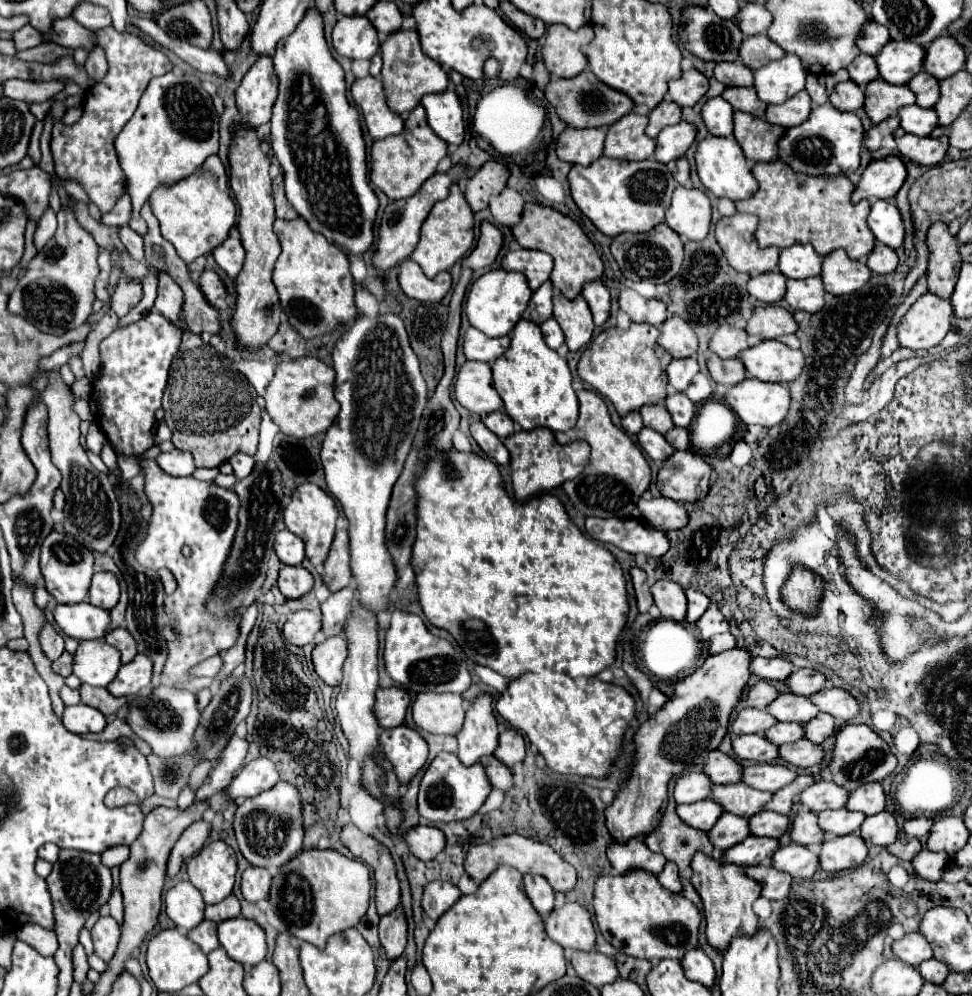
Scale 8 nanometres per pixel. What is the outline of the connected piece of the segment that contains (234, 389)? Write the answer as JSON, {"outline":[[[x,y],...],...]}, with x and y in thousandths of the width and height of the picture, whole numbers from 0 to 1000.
{"outline":[[[189,332],[187,346],[177,362],[173,387],[167,401],[167,411],[171,413],[171,427],[177,431],[177,445],[181,451],[195,453],[204,469],[224,469],[235,463],[241,455],[261,457],[265,451],[265,427],[267,427],[267,407],[263,405],[263,395],[257,385],[239,368],[239,362],[226,356],[218,346],[210,346],[206,336]]]}

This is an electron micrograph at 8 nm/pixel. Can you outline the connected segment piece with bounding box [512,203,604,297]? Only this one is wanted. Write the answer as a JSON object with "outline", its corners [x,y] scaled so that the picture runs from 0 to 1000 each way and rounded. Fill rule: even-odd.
{"outline":[[[541,204],[537,220],[533,226],[527,228],[527,234],[539,250],[553,250],[568,256],[570,272],[566,280],[568,280],[568,286],[576,290],[580,298],[595,298],[603,284],[615,282],[621,276],[621,264],[611,244],[605,240],[605,236],[597,230],[593,222],[588,222],[586,218],[578,216],[572,210],[558,208],[551,204]]]}

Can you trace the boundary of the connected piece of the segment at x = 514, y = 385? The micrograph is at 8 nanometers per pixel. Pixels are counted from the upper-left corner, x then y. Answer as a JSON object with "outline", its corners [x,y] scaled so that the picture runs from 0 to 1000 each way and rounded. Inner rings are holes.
{"outline":[[[535,320],[527,332],[525,350],[506,366],[508,391],[519,403],[523,417],[537,431],[564,429],[568,433],[584,433],[595,423],[595,399],[588,391],[588,374],[582,360],[568,352],[547,322]]]}

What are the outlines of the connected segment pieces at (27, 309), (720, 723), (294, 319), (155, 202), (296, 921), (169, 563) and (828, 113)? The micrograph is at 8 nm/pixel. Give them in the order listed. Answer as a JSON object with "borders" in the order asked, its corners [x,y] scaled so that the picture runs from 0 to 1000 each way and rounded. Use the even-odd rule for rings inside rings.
{"borders":[[[[62,210],[56,244],[49,242],[49,246],[33,258],[25,276],[19,280],[19,288],[10,294],[8,312],[53,336],[64,336],[84,326],[95,314],[97,280],[101,276],[99,258],[101,246],[95,236],[78,224],[74,210]]],[[[759,650],[739,658],[728,658],[716,676],[708,678],[695,688],[691,702],[654,734],[654,768],[650,772],[650,780],[621,816],[626,834],[634,844],[626,852],[626,864],[630,866],[632,877],[642,879],[646,874],[660,872],[677,879],[683,872],[685,862],[677,856],[671,856],[663,844],[652,840],[663,840],[667,832],[675,832],[675,824],[679,824],[679,816],[683,816],[683,808],[687,808],[687,784],[698,776],[722,768],[728,756],[739,752],[743,746],[749,734],[751,716],[763,702],[765,690],[774,678],[774,660],[776,658],[770,652]]],[[[311,218],[300,222],[284,220],[282,234],[290,244],[290,254],[284,262],[280,282],[286,290],[288,304],[298,326],[315,342],[321,342],[329,336],[340,336],[350,326],[366,322],[370,316],[364,302],[366,284],[360,274],[356,254],[337,244],[333,236],[323,234]]],[[[218,156],[212,160],[208,170],[189,182],[183,182],[179,186],[165,186],[154,196],[156,212],[160,220],[165,222],[165,232],[169,240],[173,240],[183,256],[198,264],[206,256],[218,254],[228,242],[235,238],[237,228],[243,224],[243,206],[237,200],[235,190],[235,178],[228,162],[224,156]]],[[[317,852],[288,872],[280,885],[276,905],[302,941],[333,953],[340,939],[364,931],[374,921],[379,901],[381,877],[377,868],[342,852]]],[[[146,461],[144,469],[150,481],[150,499],[156,505],[156,521],[148,545],[140,551],[140,561],[152,571],[171,569],[183,583],[183,591],[169,601],[175,640],[173,660],[167,674],[173,684],[183,686],[193,684],[193,674],[210,662],[237,652],[247,638],[249,613],[241,613],[235,619],[222,619],[212,609],[214,599],[226,585],[230,563],[235,563],[239,551],[245,531],[247,501],[241,493],[224,489],[222,485],[212,485],[200,479],[177,479],[169,475],[158,461]]],[[[850,103],[837,107],[825,126],[809,130],[809,136],[800,142],[800,160],[811,164],[817,172],[833,176],[879,174],[885,168],[887,142],[889,128],[885,117],[881,113],[862,111],[856,103]]]]}

